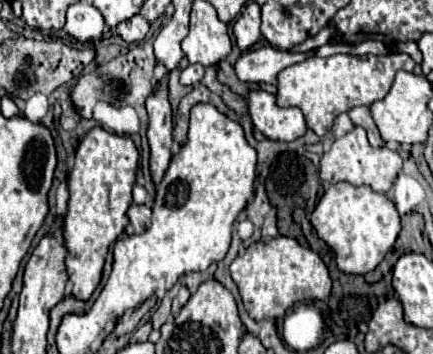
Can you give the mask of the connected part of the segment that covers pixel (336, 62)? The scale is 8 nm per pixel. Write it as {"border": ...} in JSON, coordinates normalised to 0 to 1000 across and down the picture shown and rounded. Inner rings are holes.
{"border":[[[905,150],[882,161],[827,161],[827,155],[767,155],[767,161],[711,161],[684,184],[670,184],[642,206],[642,302],[688,302],[702,319],[711,364],[730,381],[753,381],[767,364],[767,342],[813,302],[859,297],[882,280],[910,229],[915,201],[956,201],[947,155]]]}

